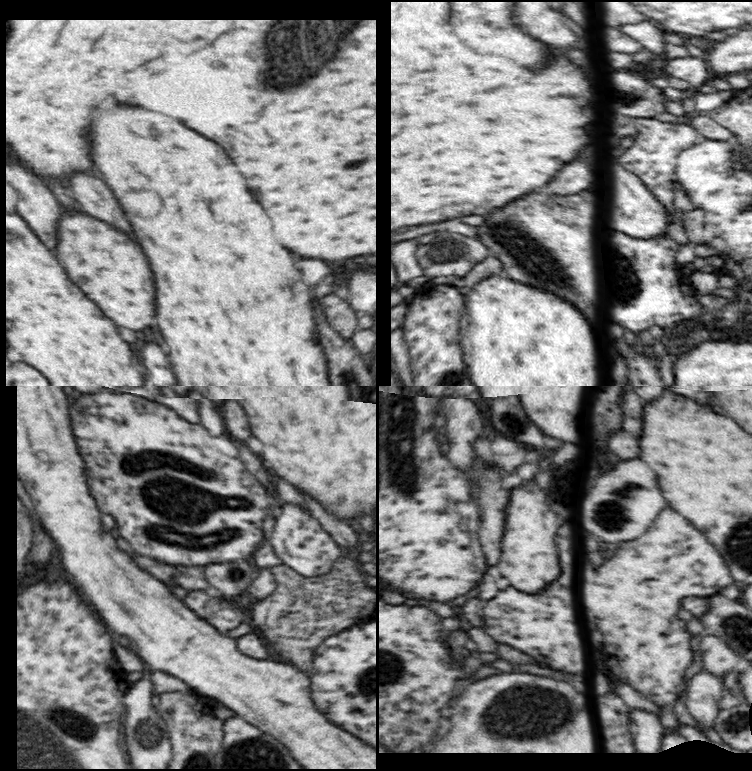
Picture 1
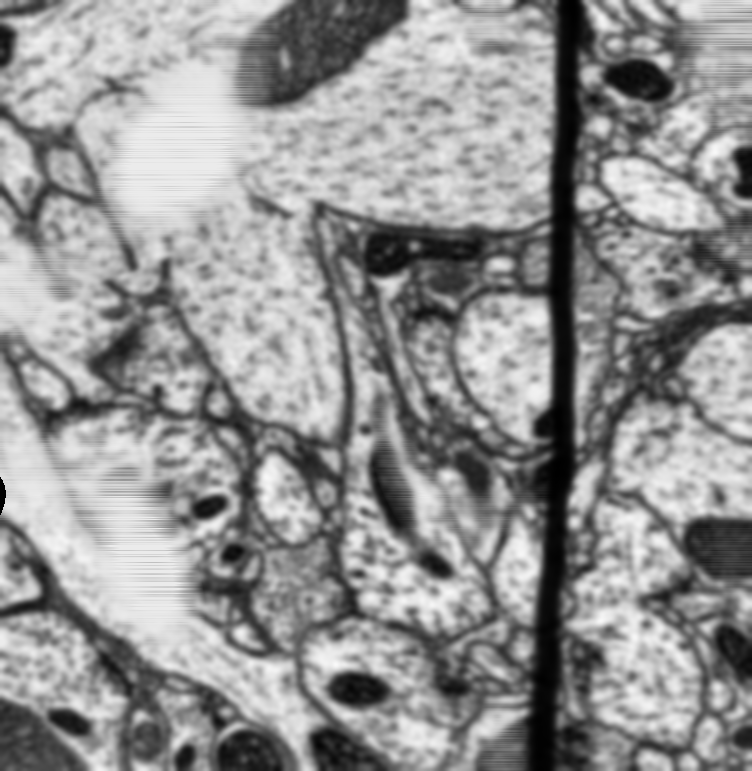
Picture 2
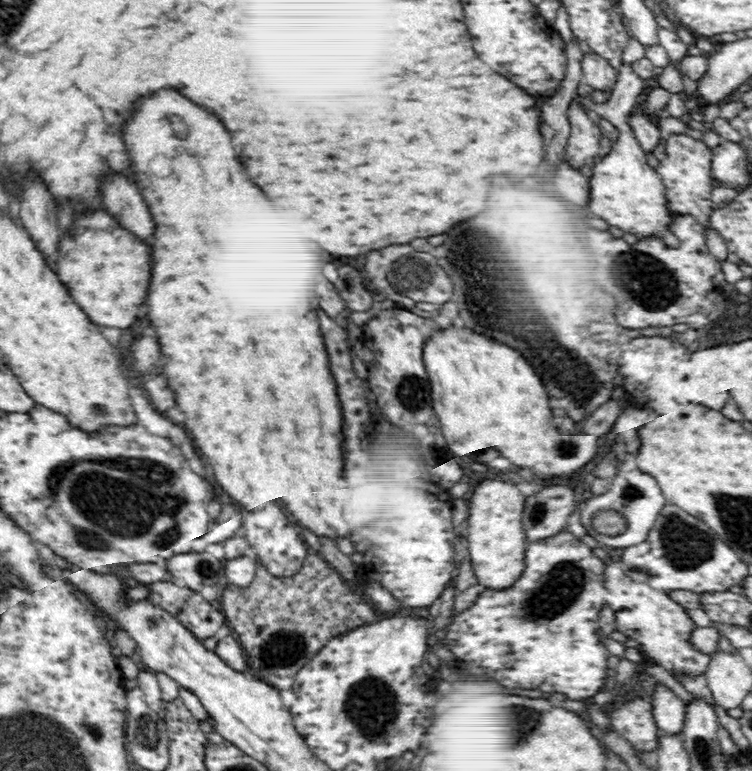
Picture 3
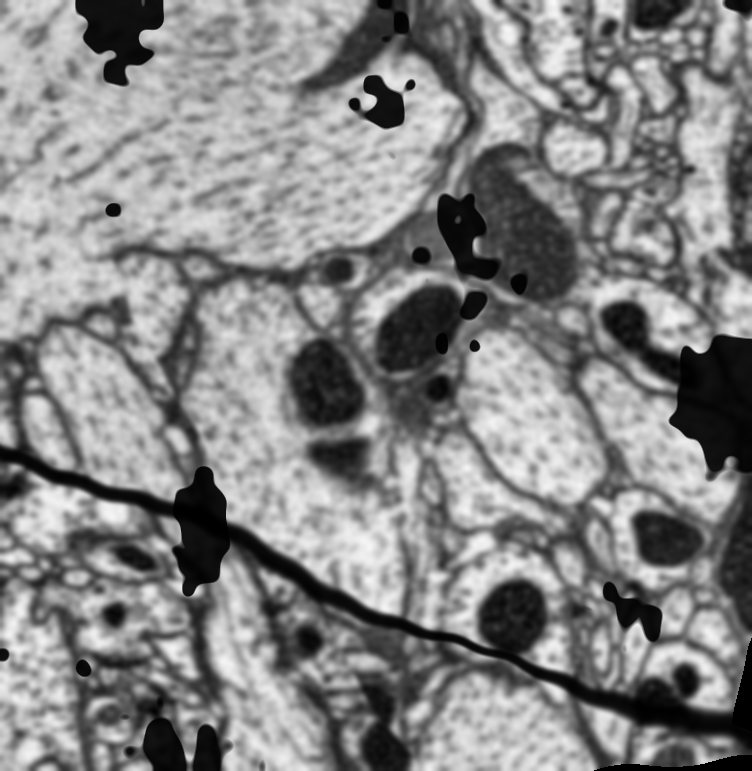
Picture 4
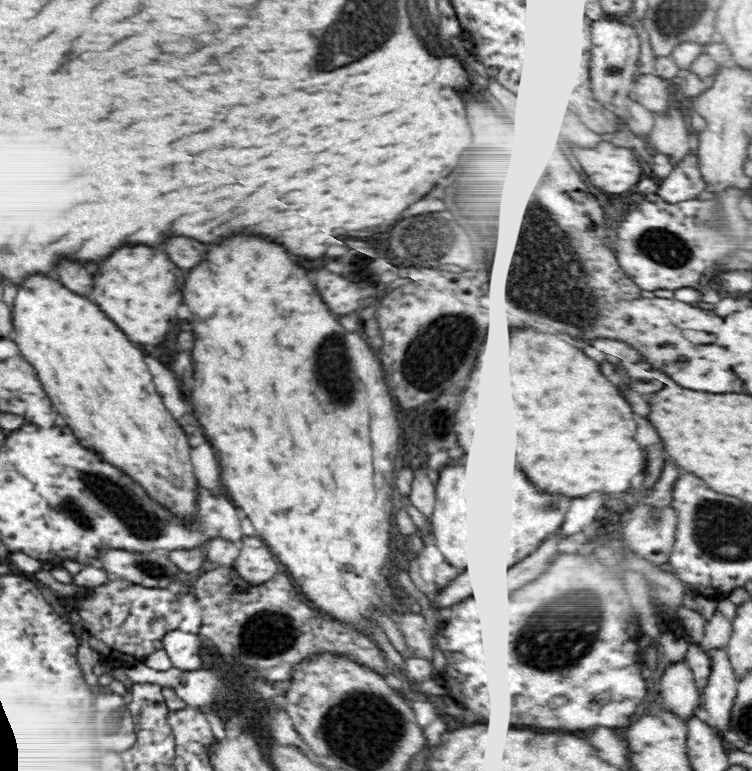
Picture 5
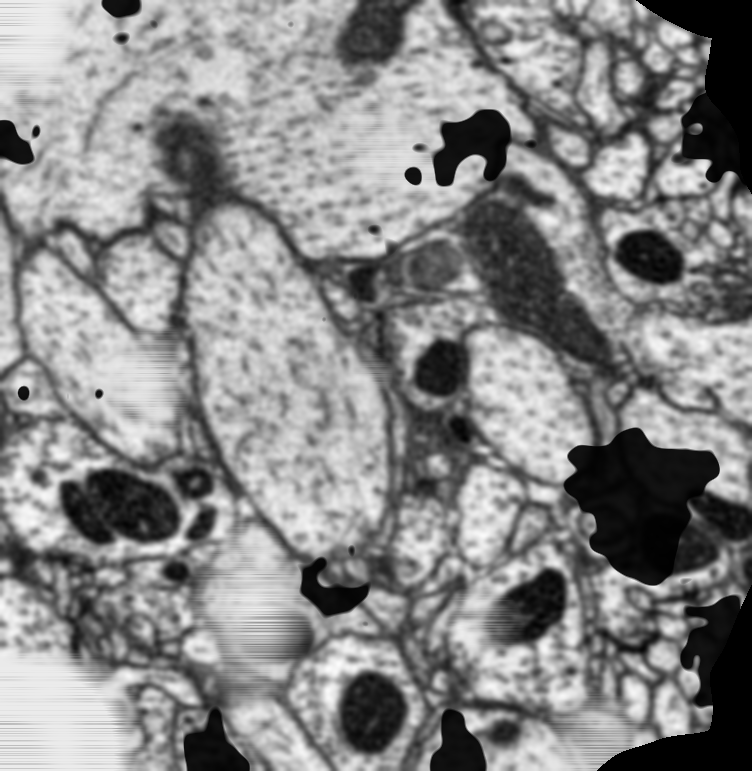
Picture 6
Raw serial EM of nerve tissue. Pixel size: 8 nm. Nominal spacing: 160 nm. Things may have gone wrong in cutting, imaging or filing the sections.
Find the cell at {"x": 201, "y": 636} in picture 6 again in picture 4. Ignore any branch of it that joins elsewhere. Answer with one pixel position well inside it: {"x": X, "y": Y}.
{"x": 185, "y": 662}

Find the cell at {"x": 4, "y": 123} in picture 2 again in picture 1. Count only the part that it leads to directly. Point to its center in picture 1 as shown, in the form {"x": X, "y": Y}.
{"x": 38, "y": 206}

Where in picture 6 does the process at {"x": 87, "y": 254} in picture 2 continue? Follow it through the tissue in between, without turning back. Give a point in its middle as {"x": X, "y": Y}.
{"x": 144, "y": 284}

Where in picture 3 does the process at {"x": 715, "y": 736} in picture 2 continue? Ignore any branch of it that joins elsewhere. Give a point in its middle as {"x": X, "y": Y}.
{"x": 729, "y": 676}

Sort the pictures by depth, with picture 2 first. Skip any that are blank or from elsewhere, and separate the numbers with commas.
2, 1, 3, 6, 5, 4

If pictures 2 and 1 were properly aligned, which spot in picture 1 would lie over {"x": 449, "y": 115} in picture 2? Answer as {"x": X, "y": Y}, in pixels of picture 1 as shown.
{"x": 412, "y": 114}

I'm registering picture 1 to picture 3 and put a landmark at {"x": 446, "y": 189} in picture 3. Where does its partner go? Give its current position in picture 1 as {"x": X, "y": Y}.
{"x": 460, "y": 172}

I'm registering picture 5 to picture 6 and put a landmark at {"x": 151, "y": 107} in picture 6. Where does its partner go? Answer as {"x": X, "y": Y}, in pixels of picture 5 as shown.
{"x": 116, "y": 94}

